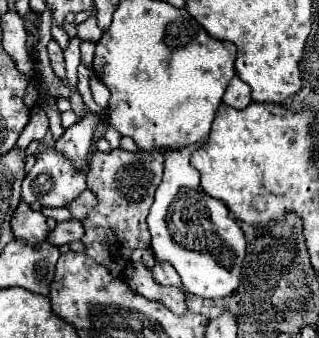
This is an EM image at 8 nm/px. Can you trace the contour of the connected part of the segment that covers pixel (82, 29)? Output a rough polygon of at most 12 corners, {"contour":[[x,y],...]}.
{"contour":[[90,16],[78,26],[78,36],[98,42],[104,30]]}

